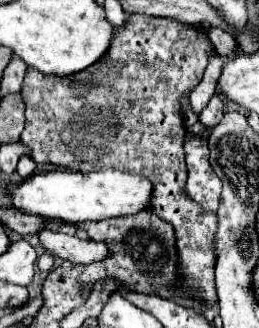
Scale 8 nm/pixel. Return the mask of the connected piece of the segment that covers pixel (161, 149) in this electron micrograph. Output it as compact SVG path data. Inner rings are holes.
M130 16L122 26L114 26L114 36L112 36L112 42L110 42L110 48L108 52L96 62L92 64L90 68L86 68L84 72L78 72L78 74L72 74L72 76L44 76L42 72L34 70L34 68L28 68L26 76L24 76L24 86L22 86L22 98L24 98L24 104L26 104L26 128L20 136L20 142L24 146L30 148L30 156L34 162L38 164L44 164L44 162L50 162L50 164L56 164L56 166L66 166L66 168L74 168L78 172L96 172L96 170L122 170L122 172L130 172L130 174L138 174L138 176L144 176L152 182L152 198L150 198L150 210L170 222L176 230L176 248L180 250L180 272L184 272L184 280L188 280L188 284L184 284L182 290L176 290L172 292L172 288L168 288L168 292L160 292L162 298L170 298L174 300L176 304L182 304L182 306L190 306L192 304L200 304L200 308L210 308L214 302L216 302L216 288L214 288L214 268L216 268L216 230L218 230L218 216L216 212L204 212L194 200L190 200L190 196L184 192L186 188L186 154L184 154L184 148L182 148L182 140L184 140L184 122L182 122L182 116L180 116L180 96L188 96L196 86L198 82L202 80L202 74L204 74L204 68L208 64L208 54L210 54L210 40L208 36L204 36L204 32L192 24L184 24L184 22L178 22L178 20L172 20L172 18L144 18L144 16Z

